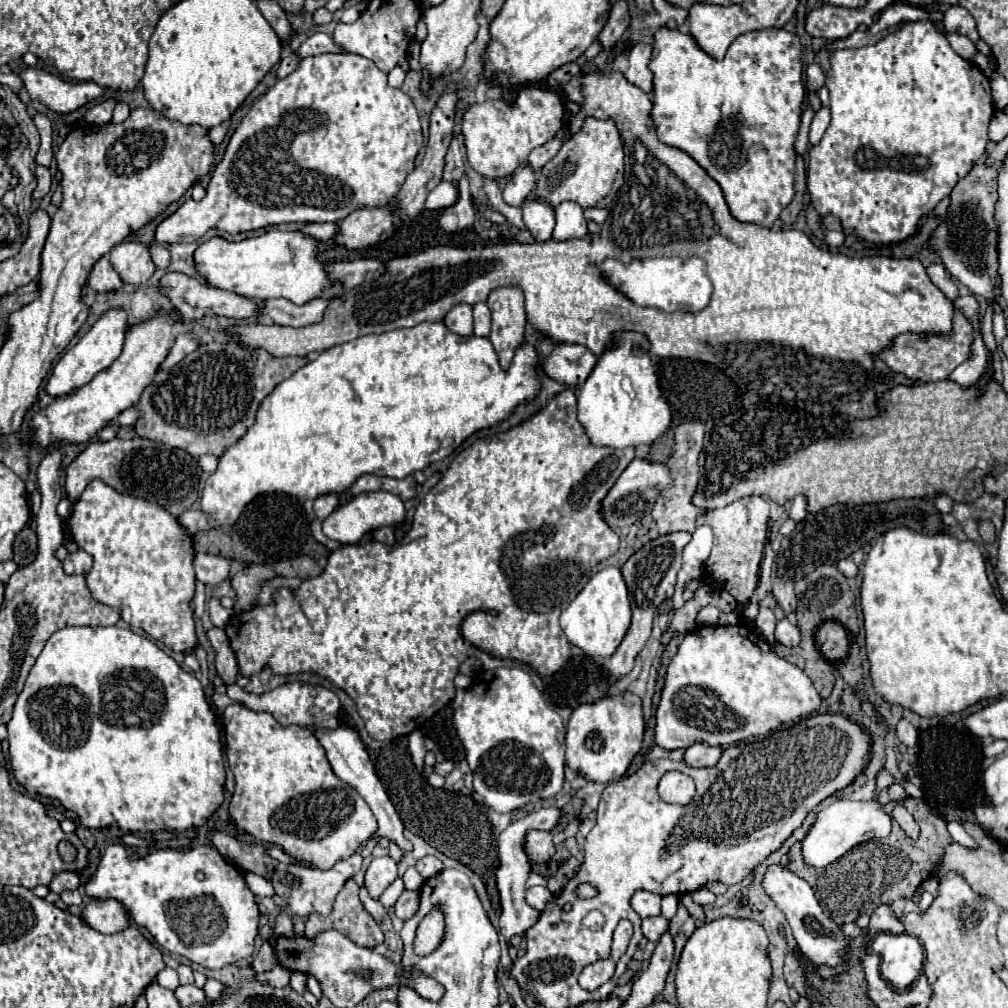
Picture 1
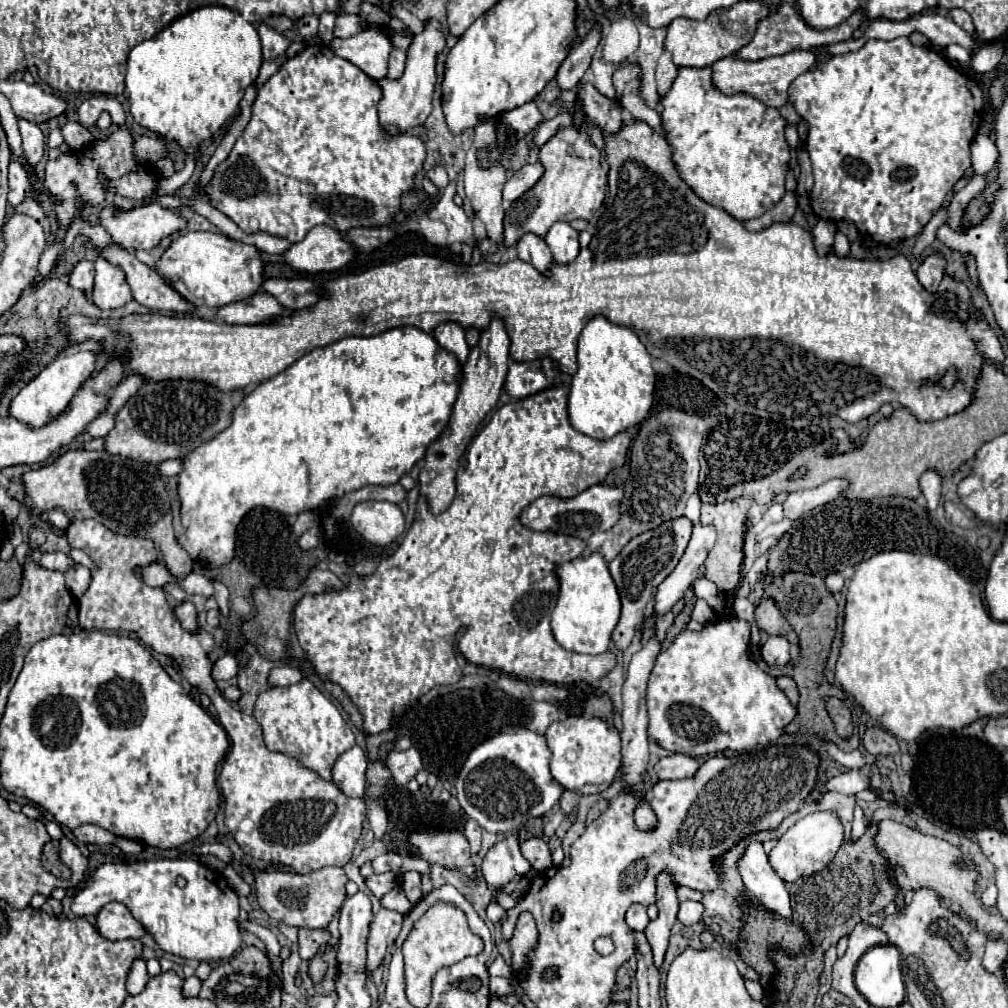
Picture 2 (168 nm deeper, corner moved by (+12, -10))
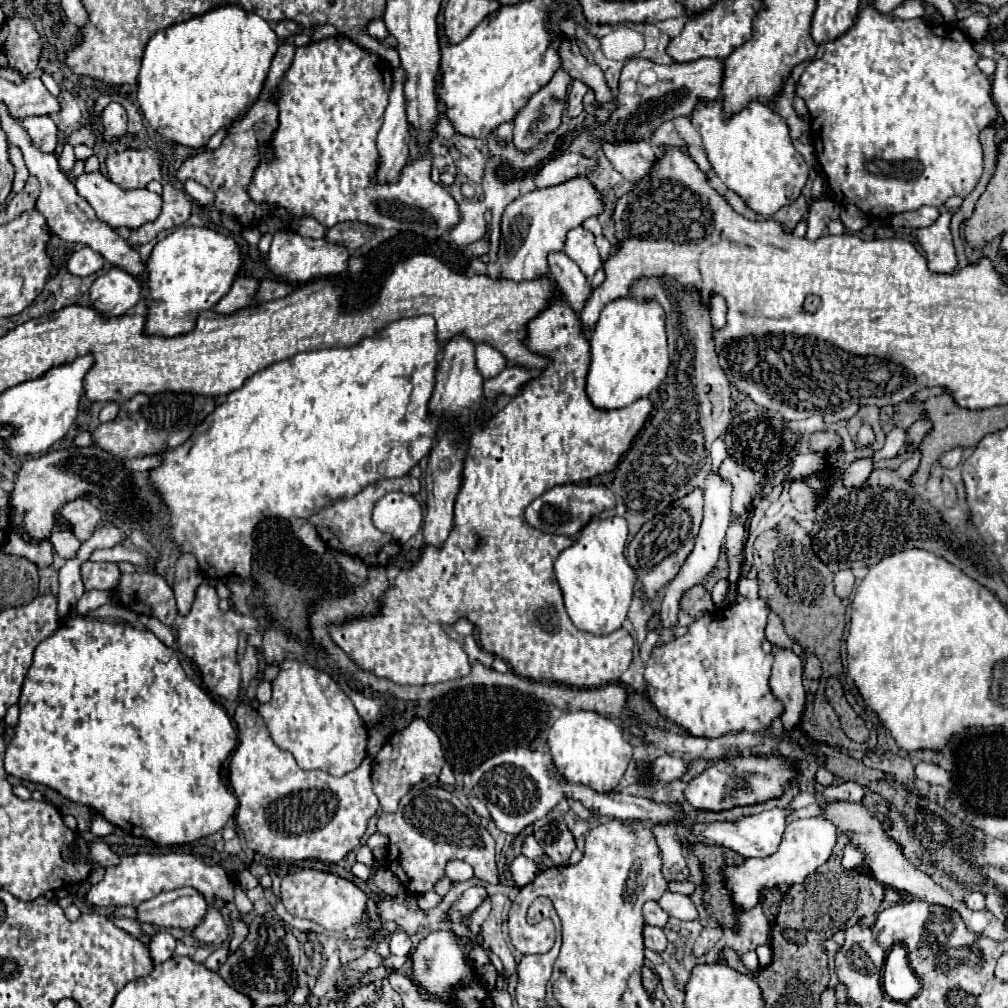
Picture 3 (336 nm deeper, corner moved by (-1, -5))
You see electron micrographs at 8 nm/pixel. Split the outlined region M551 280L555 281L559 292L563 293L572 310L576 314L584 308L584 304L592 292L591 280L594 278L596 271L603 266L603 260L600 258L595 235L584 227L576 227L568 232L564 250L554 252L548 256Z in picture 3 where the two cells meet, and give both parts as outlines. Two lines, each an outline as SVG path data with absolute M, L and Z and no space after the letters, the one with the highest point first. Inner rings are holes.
M582 226L568 232L563 253L580 267L580 271L589 281L594 278L600 266L603 266L595 243L595 235Z
M563 251L548 256L551 280L555 281L559 292L563 293L572 310L576 314L584 308L584 304L592 292L593 286L580 267Z

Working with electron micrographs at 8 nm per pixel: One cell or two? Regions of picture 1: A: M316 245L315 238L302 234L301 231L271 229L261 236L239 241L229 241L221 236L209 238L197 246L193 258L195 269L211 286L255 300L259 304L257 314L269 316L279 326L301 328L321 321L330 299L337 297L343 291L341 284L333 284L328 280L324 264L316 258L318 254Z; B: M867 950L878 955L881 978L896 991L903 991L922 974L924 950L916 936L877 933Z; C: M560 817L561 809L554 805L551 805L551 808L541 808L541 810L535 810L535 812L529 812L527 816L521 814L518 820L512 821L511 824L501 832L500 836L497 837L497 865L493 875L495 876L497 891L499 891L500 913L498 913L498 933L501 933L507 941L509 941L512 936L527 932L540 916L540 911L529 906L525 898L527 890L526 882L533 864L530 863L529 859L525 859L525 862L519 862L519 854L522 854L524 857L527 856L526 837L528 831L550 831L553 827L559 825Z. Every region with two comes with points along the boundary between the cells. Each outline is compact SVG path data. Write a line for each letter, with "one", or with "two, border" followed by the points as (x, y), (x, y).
A: two, border (329, 299), (316, 296), (297, 304), (286, 297), (274, 297), (262, 299), (258, 303)
B: one
C: one

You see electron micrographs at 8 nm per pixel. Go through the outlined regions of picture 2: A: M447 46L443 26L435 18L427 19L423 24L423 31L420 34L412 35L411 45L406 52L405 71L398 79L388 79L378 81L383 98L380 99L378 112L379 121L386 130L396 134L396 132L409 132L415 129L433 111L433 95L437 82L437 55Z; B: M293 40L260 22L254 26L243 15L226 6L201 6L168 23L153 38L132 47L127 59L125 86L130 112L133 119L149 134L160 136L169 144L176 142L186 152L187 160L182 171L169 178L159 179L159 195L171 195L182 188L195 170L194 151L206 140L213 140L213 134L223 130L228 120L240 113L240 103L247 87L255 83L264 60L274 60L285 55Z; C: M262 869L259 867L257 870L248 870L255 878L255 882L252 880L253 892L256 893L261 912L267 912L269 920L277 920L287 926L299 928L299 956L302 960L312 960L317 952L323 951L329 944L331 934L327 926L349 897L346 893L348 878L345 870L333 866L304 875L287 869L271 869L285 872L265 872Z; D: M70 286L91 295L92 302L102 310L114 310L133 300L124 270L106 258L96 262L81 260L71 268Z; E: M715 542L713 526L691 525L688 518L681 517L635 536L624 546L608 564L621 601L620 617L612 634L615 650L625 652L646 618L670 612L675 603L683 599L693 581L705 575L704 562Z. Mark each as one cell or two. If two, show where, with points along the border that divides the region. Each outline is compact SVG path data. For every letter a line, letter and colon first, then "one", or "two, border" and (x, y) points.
A: one
B: two, border (256, 26), (261, 44), (261, 55), (264, 59)
C: two, border (299, 928), (324, 927), (326, 929)
D: two, border (94, 263), (95, 273), (91, 294)
E: two, border (692, 525), (684, 552), (674, 568), (656, 588), (653, 611), (655, 613)

